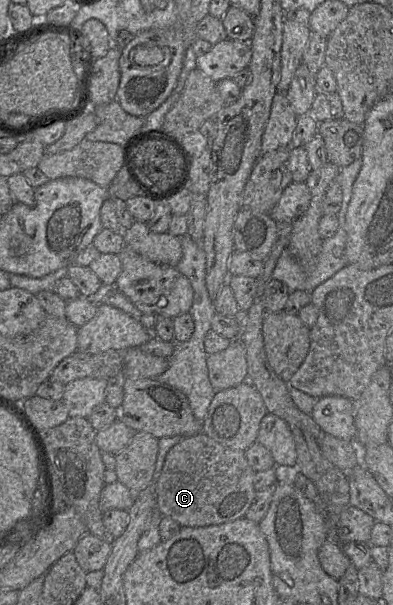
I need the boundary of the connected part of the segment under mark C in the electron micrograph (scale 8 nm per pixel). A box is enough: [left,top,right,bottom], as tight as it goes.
[155,433,255,527]

